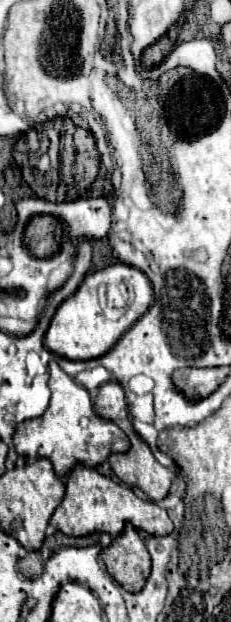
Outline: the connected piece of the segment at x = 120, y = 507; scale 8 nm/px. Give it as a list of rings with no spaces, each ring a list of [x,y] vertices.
[[[78,464],[66,482],[66,496],[56,508],[50,524],[62,530],[66,536],[88,536],[92,532],[108,532],[118,536],[124,530],[124,524],[132,522],[136,530],[142,530],[152,536],[168,536],[174,526],[166,510],[156,506],[152,500],[140,500],[128,486],[114,482],[108,476],[102,476],[98,470]]]

